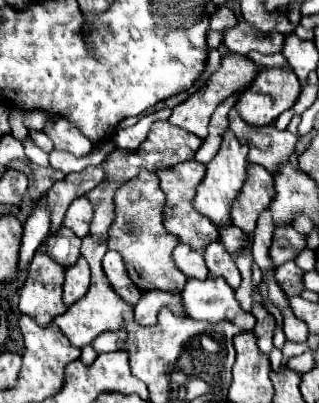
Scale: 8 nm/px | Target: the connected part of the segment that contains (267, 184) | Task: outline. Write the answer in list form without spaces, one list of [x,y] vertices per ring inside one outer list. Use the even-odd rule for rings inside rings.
[[[248,165],[248,179],[242,187],[242,195],[238,195],[238,203],[234,203],[234,225],[244,233],[252,235],[256,229],[256,221],[262,211],[270,207],[274,201],[274,177],[260,165]]]

